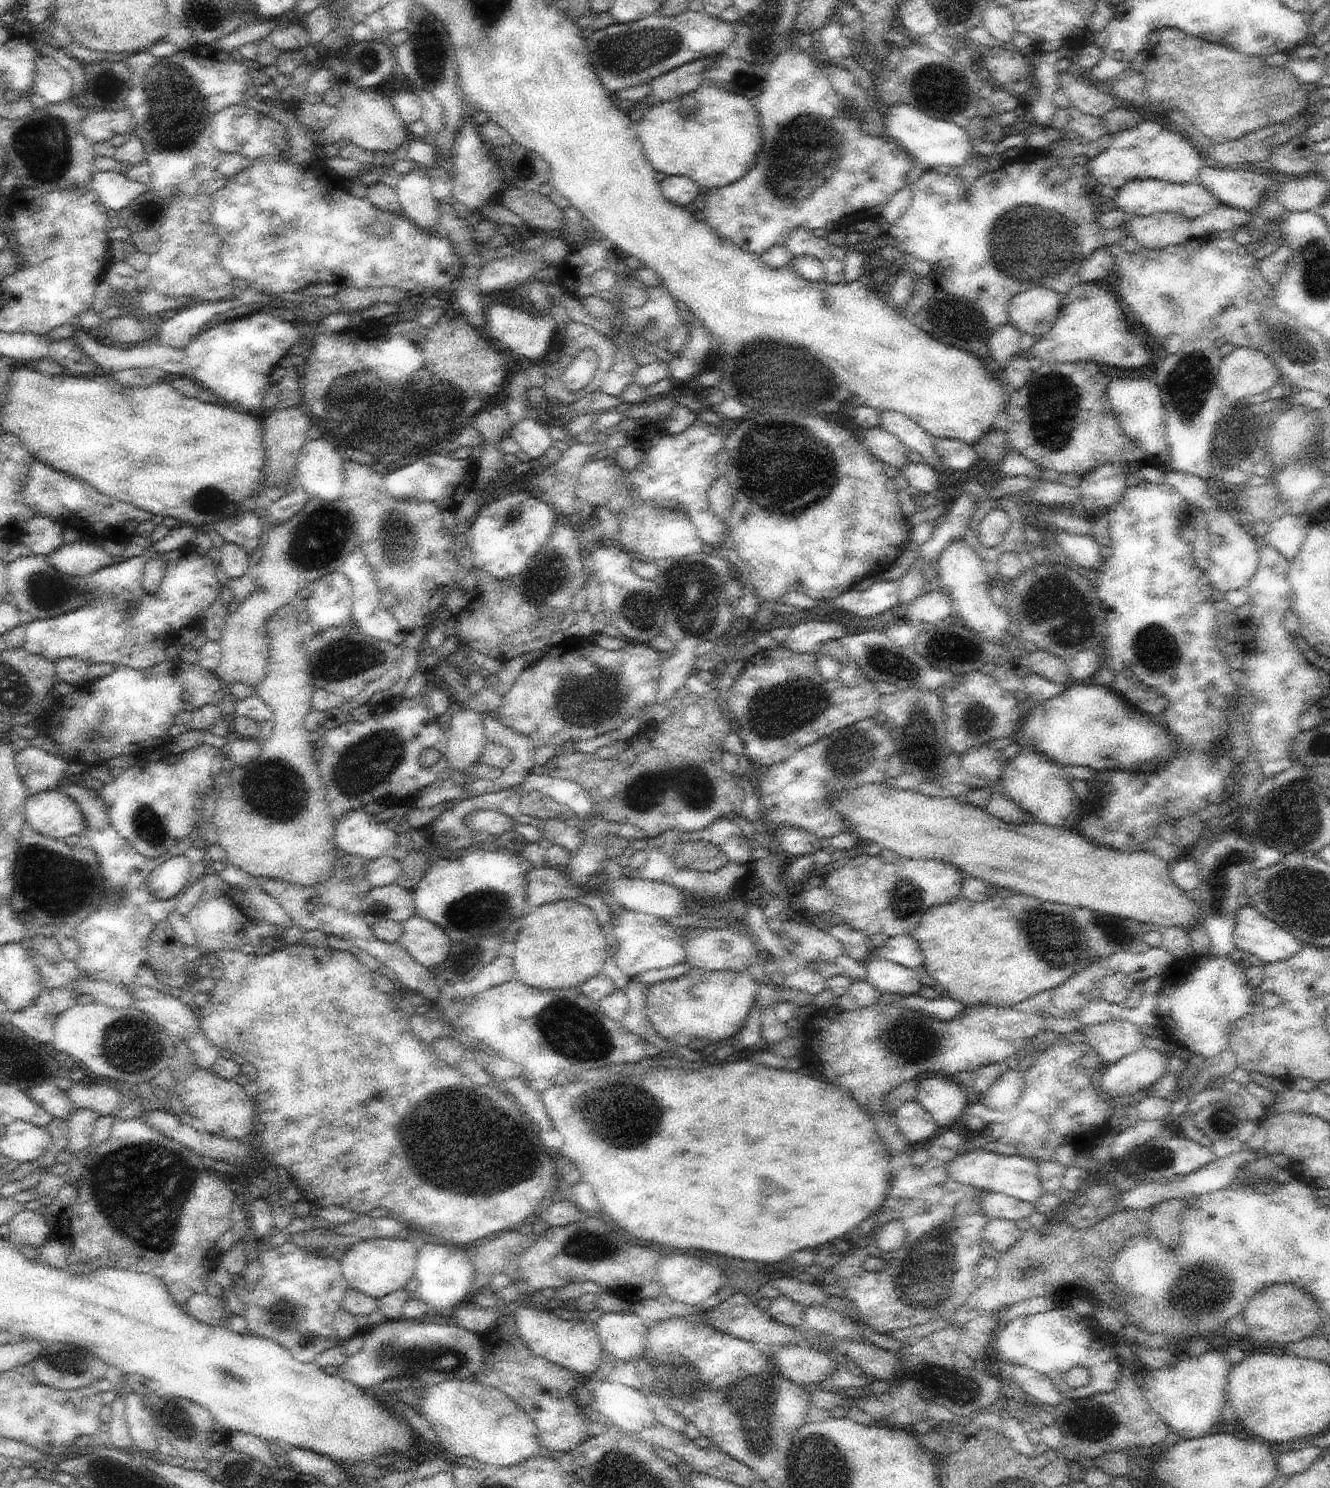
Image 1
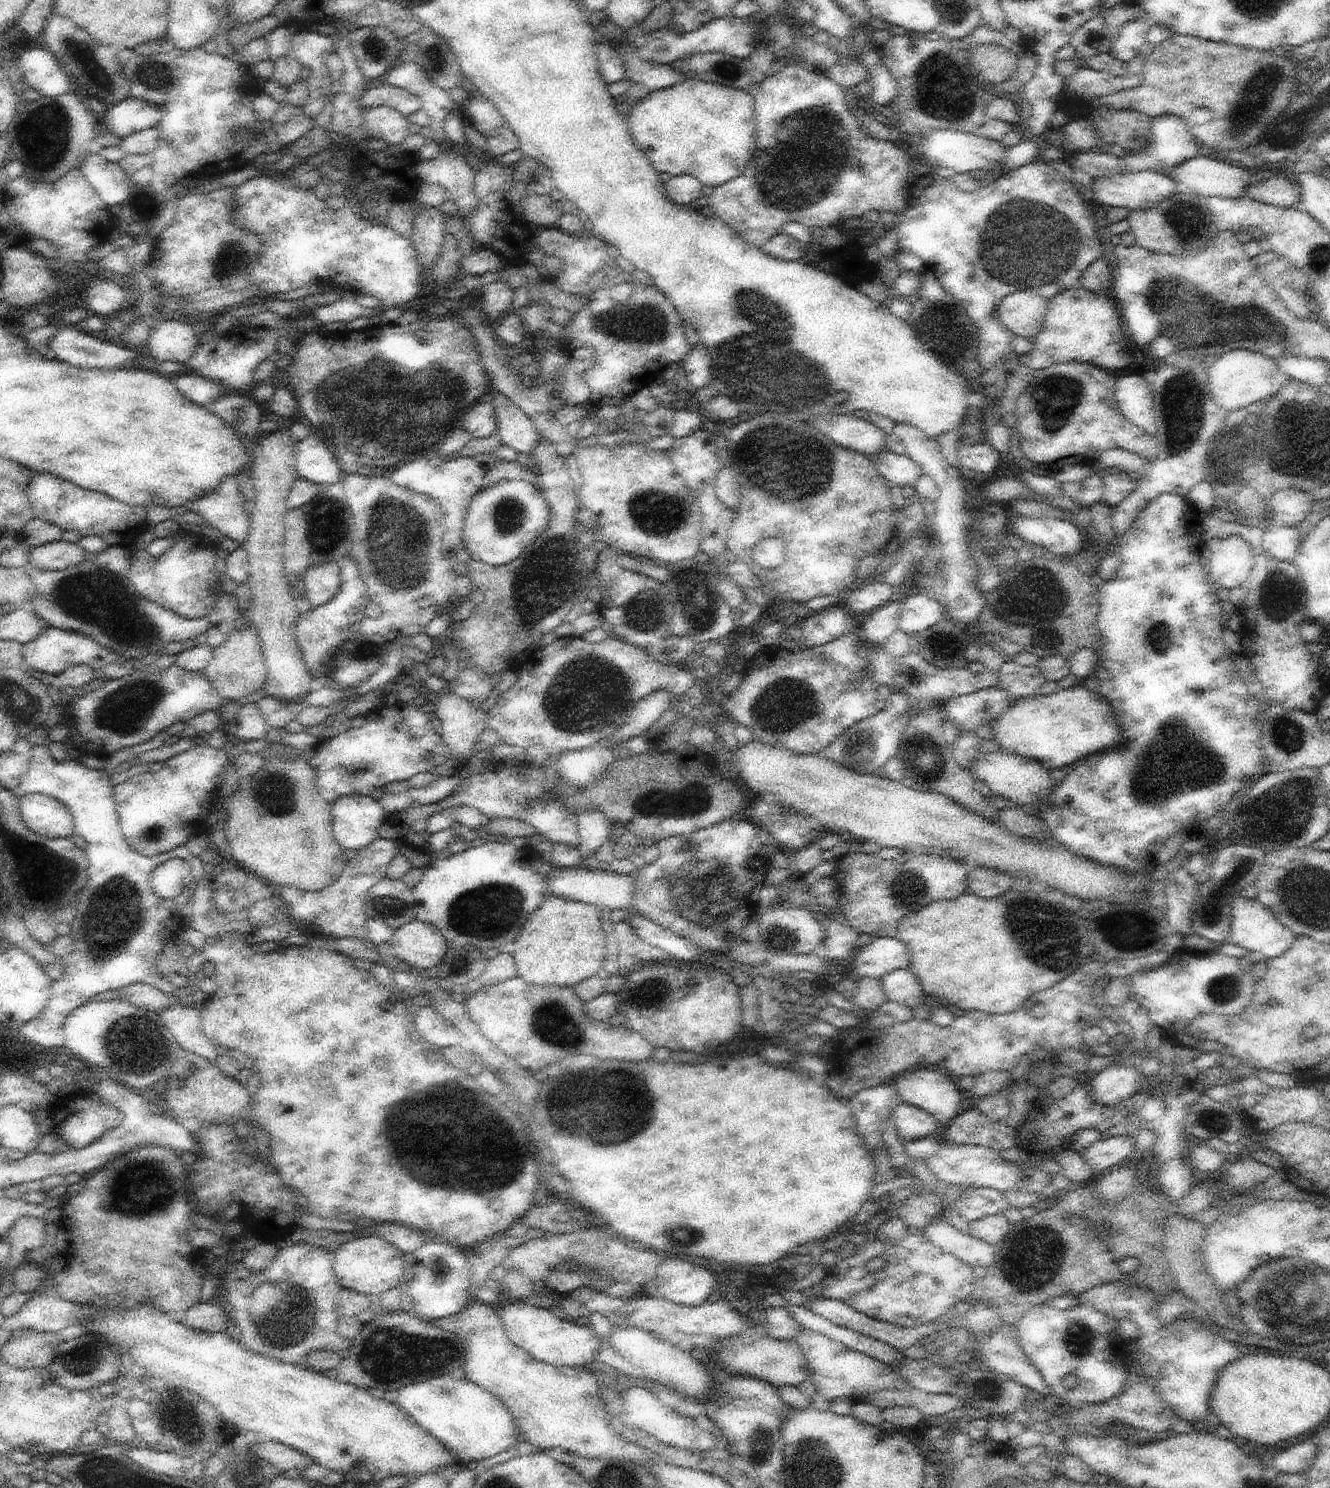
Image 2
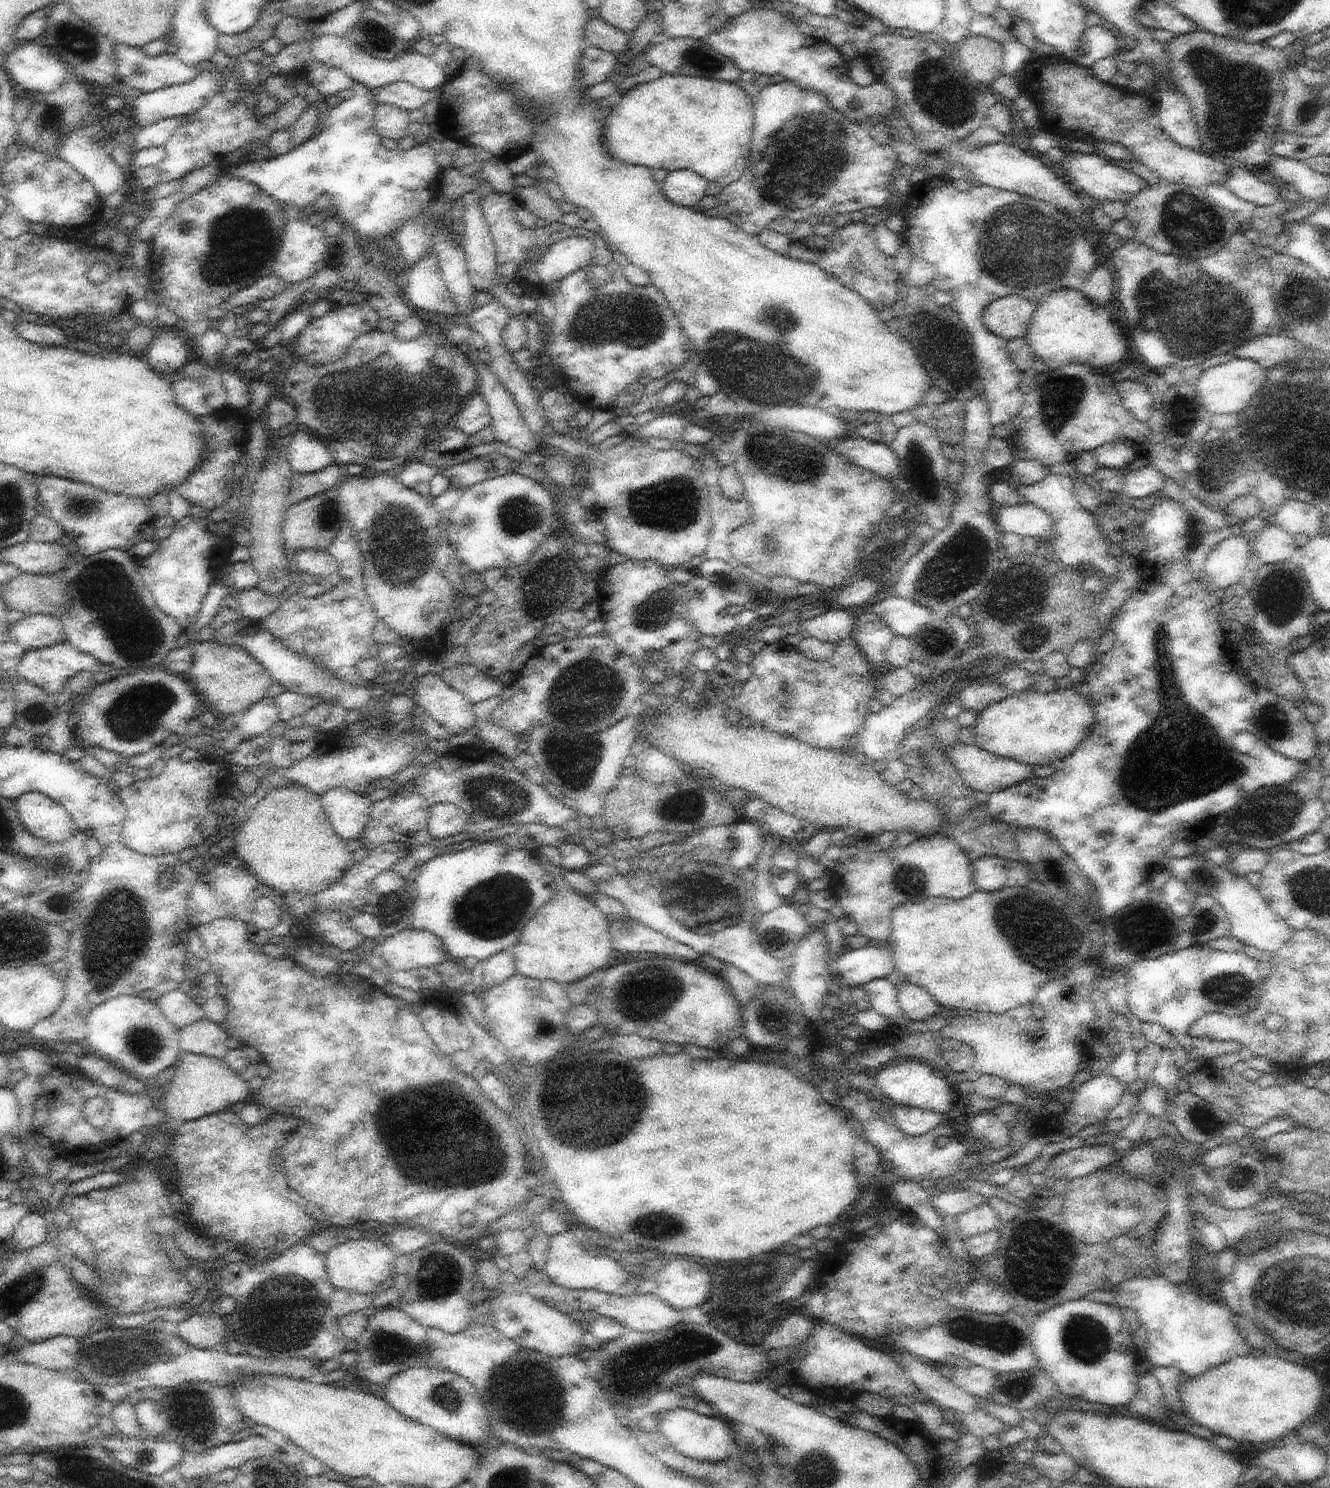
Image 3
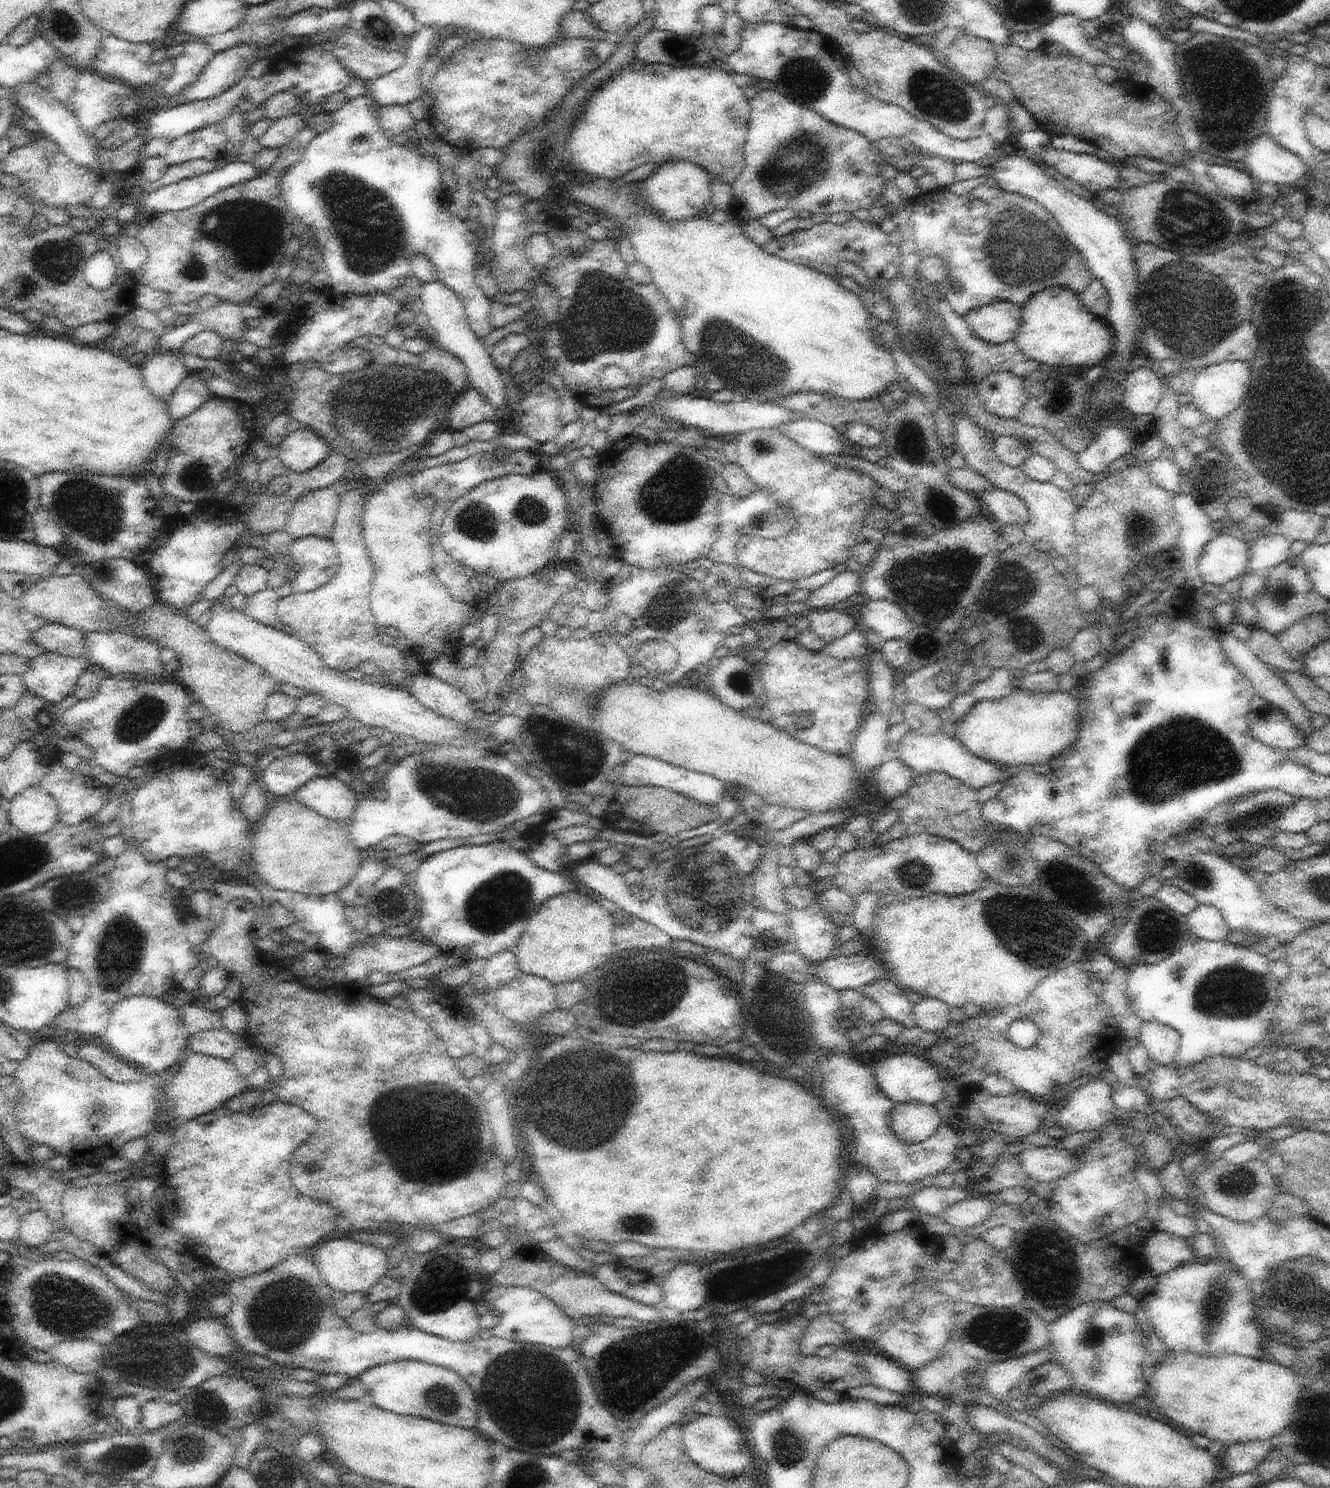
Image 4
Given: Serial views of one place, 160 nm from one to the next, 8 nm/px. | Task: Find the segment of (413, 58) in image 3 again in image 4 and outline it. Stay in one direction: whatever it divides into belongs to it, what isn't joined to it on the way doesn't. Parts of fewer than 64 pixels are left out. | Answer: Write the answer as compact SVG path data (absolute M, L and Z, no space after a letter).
M350 28L334 41L334 56L351 75L354 74L369 84L405 63L404 50L388 52L378 48L370 44L356 29Z

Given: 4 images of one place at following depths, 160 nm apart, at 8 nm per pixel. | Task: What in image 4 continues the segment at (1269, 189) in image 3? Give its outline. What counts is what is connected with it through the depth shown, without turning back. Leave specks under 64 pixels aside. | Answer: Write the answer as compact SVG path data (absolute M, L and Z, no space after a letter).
M1210 166L1206 168L1208 178L1233 199L1248 198L1257 186L1257 181L1250 176L1247 170L1236 166Z

